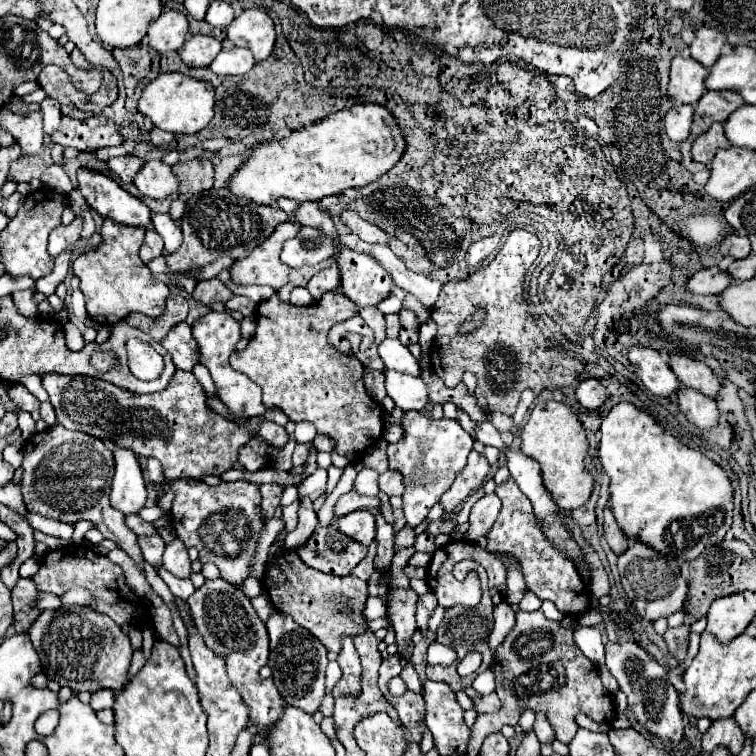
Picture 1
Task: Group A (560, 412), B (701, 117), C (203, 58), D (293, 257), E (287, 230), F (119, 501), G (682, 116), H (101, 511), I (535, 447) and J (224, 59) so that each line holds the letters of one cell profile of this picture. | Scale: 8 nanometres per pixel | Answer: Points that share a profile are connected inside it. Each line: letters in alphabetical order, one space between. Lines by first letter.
A I
B
C
D
E
F
G
H
J

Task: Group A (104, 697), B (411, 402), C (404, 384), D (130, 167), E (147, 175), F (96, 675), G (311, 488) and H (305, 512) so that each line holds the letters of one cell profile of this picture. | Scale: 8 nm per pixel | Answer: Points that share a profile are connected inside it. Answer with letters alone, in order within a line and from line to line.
A
B C
D
E
F
G
H

